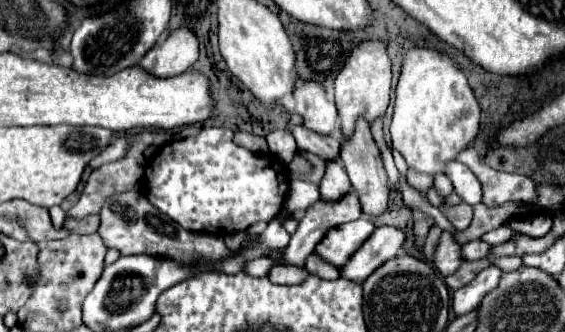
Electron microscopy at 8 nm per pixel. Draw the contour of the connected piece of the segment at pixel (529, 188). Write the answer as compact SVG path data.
M467 149L459 159L475 173L483 189L483 203L485 205L501 205L507 199L521 199L531 201L535 195L535 181L525 175L503 173L489 167L483 157L475 149Z

